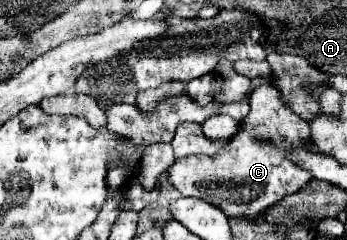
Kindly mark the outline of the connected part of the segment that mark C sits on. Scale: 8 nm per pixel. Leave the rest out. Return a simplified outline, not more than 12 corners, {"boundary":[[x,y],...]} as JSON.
{"boundary":[[264,84],[214,156],[166,170],[182,196],[254,218],[314,180],[286,158],[310,124]]}

